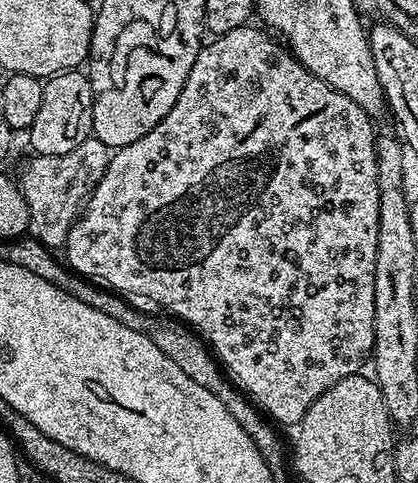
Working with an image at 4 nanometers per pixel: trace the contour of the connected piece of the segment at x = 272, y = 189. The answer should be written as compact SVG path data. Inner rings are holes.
M254 26L237 27L232 29L232 33L224 33L211 38L209 42L202 46L196 61L192 65L192 69L188 73L188 81L184 81L184 89L180 89L180 97L176 97L176 105L172 105L172 109L168 109L165 117L151 131L144 133L144 137L140 137L140 141L132 141L132 145L124 145L111 154L110 164L104 173L104 177L98 182L93 193L90 194L90 200L87 201L82 214L79 215L78 222L70 228L64 248L64 259L71 271L75 271L77 275L81 275L84 279L89 279L91 283L105 285L107 288L113 289L126 297L139 295L142 299L151 299L152 302L159 303L163 307L159 307L163 312L177 317L205 340L219 364L224 368L230 382L243 395L253 400L275 424L291 423L291 425L297 425L301 423L304 413L308 413L308 409L312 405L312 401L316 401L316 397L320 397L329 387L336 385L336 381L340 381L349 375L359 374L363 370L362 358L365 355L367 358L374 349L373 310L375 309L375 302L373 300L373 281L376 273L377 227L378 218L380 217L380 189L377 188L377 153L375 151L375 136L370 135L372 120L366 111L360 109L360 105L356 105L356 101L344 97L339 91L334 91L320 77L308 73L308 69L304 69L300 65L300 61L294 58L273 34L267 33L261 26L258 26L259 28Z

